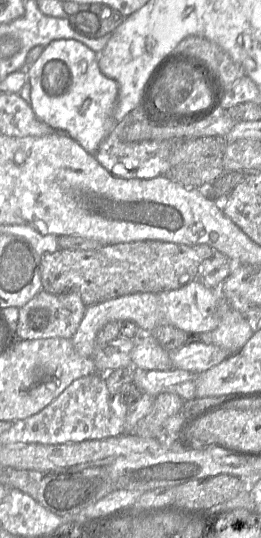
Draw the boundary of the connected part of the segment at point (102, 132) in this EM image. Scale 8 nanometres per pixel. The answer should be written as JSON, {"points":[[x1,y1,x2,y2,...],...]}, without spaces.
{"points":[[55,40,24,70,31,85,30,106,36,117,94,154,116,124,114,109,119,90,117,82,100,71,98,54,76,40]]}

